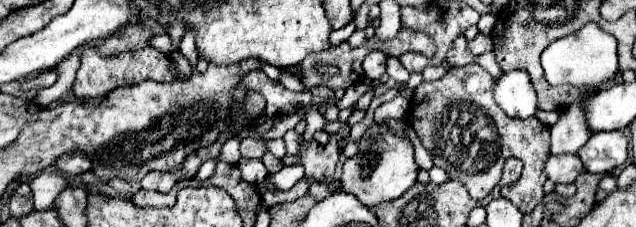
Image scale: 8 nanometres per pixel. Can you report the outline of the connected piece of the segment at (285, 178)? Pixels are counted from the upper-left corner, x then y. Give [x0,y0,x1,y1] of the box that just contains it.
[258,165,304,196]

